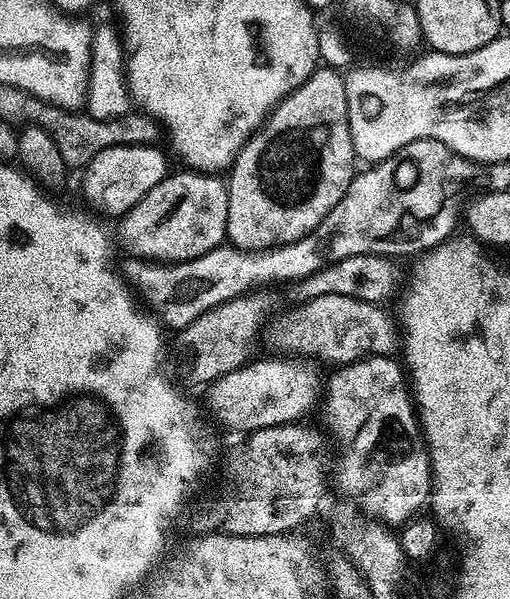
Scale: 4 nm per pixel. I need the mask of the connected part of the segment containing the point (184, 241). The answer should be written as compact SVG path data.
M181 171L185 172L164 176L159 186L151 186L133 209L120 217L121 240L127 251L134 252L134 257L152 262L194 260L226 243L229 197L226 181L217 174Z

